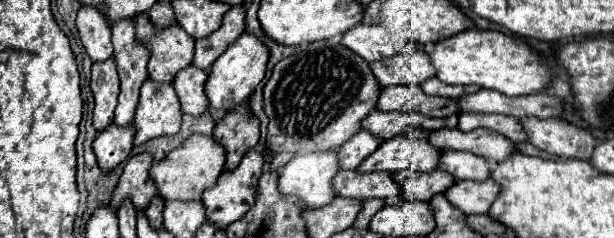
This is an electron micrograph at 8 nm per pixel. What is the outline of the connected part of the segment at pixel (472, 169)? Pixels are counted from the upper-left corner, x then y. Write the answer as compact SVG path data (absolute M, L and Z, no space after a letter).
M445 150L439 168L453 174L457 180L487 180L491 176L491 162L473 152Z

